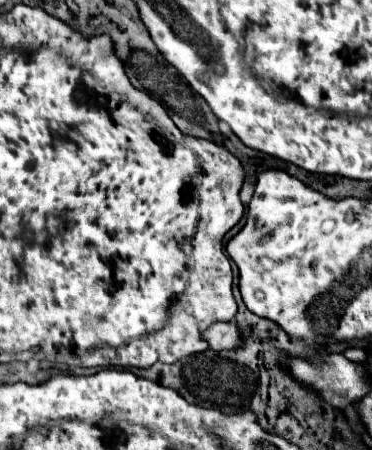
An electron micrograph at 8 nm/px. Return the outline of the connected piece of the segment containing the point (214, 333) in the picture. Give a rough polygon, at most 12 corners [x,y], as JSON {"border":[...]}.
{"border":[[217,322],[205,332],[213,350],[239,344],[239,328],[233,322]]}

